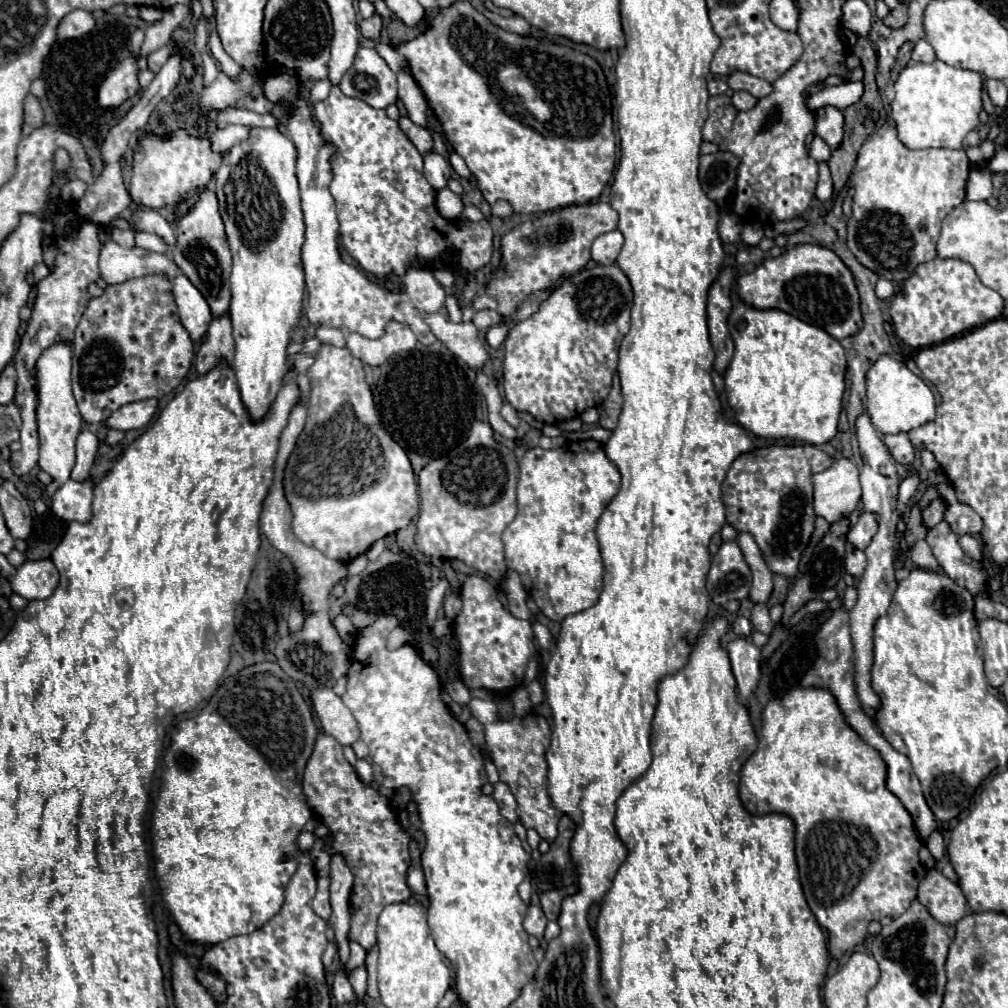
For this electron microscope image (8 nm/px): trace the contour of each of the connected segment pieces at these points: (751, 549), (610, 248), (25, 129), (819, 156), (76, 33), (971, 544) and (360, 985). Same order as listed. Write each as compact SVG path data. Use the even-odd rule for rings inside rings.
M738 533L738 545L740 545L742 555L752 571L750 601L764 603L773 591L773 573L768 568L754 537L750 533Z
M618 229L600 235L592 245L592 259L598 265L614 265L618 253L622 249L622 243L624 243L624 237Z
M28 93L26 101L24 101L24 125L22 125L22 135L28 135L30 131L34 131L36 127L40 127L44 123L44 113L40 107L38 97L34 97L32 93Z
M816 135L812 145L810 145L810 155L816 159L816 161L828 161L828 155L830 155L830 147Z
M84 9L70 11L58 25L58 39L78 39L92 31L94 17Z
M960 535L958 543L960 543L960 547L962 547L972 559L980 559L980 557L982 557L982 555L980 555L980 543L978 543L972 535Z
M362 965L362 967L356 967L352 973L350 973L350 983L352 983L352 987L354 987L354 991L356 991L356 997L364 997L364 993L366 993L366 977L368 977L368 973L366 973L366 967Z

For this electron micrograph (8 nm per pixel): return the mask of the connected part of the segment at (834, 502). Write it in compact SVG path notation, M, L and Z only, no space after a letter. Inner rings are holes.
M836 459L830 469L816 473L814 481L814 513L828 523L850 517L860 503L858 467L850 459Z

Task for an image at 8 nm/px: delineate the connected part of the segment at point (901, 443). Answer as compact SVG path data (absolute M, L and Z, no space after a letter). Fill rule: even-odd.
M906 433L884 435L882 439L884 439L890 455L892 455L898 463L902 463L902 465L912 465L912 463L914 463L916 453L914 453L914 447L912 447L912 443L910 443L910 439L908 439Z

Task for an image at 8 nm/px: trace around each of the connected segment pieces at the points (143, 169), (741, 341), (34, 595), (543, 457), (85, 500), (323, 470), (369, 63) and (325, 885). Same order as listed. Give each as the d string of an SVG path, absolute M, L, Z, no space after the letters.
M184 127L172 131L168 137L142 133L134 153L134 171L130 183L132 201L150 209L178 207L192 197L194 189L204 189L210 183L226 155L228 151L216 153L208 137L192 137Z
M736 303L728 317L728 329L734 339L736 351L724 373L726 399L734 409L736 421L756 437L768 439L798 439L810 445L828 443L838 429L838 417L844 395L846 355L840 341L824 329L808 325L784 311L760 311L746 303Z
M50 559L26 561L16 569L10 583L14 593L28 601L46 599L58 585L58 569Z
M584 441L584 449L530 447L520 459L518 513L502 533L506 563L518 571L526 591L540 611L554 621L596 603L602 591L602 557L596 543L596 521L620 487L620 473L608 461L598 441Z
M70 479L52 495L50 509L64 521L88 523L88 519L92 517L92 491L94 483L90 479Z
M322 345L308 375L310 397L306 401L308 419L304 427L308 437L298 437L284 471L284 491L294 513L292 529L302 543L324 551L330 559L350 561L374 541L396 533L414 519L418 513L418 483L406 451L382 429L370 385L366 383L364 363L348 347Z
M360 47L354 65L338 85L344 95L366 101L374 109L396 103L396 73L374 47Z
M320 877L318 879L318 891L314 895L314 901L312 901L312 909L318 917L322 917L324 921L330 919L332 915L332 907L330 907L330 879L328 877Z

